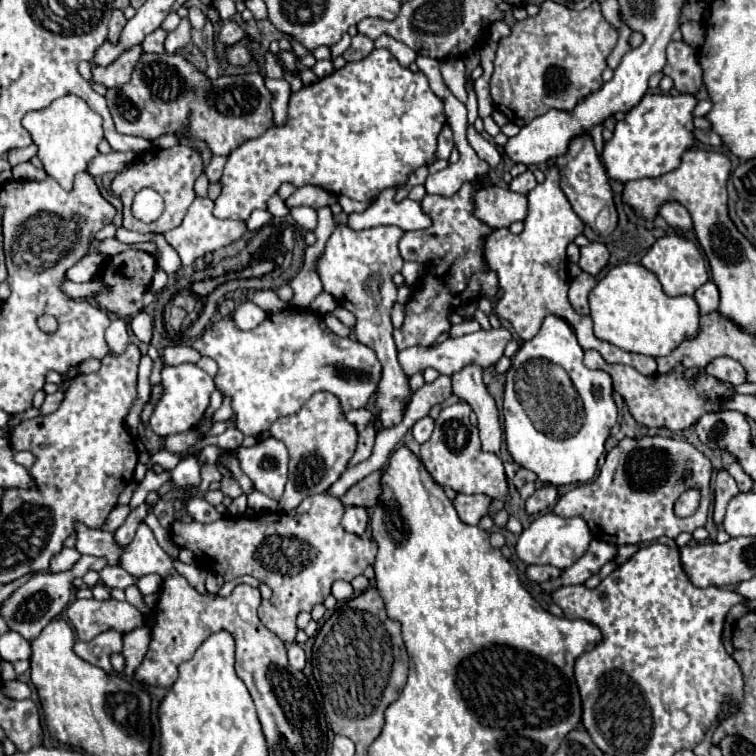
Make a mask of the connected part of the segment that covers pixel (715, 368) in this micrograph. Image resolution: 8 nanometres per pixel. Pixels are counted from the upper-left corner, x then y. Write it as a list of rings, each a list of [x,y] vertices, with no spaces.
[[[716,357],[712,359],[706,369],[704,369],[708,375],[720,379],[720,381],[728,381],[732,385],[740,385],[740,383],[746,383],[744,379],[744,367],[740,363],[736,363],[734,359],[730,357]]]

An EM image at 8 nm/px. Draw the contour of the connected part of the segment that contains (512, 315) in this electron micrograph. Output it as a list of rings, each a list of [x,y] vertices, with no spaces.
[[[550,165],[546,169],[546,181],[536,185],[530,191],[530,209],[528,209],[528,217],[524,219],[524,231],[520,235],[514,235],[508,229],[496,229],[486,239],[484,259],[498,273],[500,289],[502,289],[502,299],[496,305],[498,317],[508,321],[512,329],[518,333],[518,337],[524,341],[532,339],[538,333],[546,315],[562,317],[574,327],[580,347],[596,349],[608,363],[624,363],[624,365],[638,369],[642,375],[654,375],[656,361],[652,357],[628,353],[608,341],[596,339],[596,335],[592,333],[592,319],[582,317],[576,311],[572,311],[568,297],[566,297],[568,287],[570,287],[568,285],[570,275],[566,269],[568,267],[566,247],[582,231],[584,231],[584,223],[574,213],[570,201],[562,193],[556,167]]]

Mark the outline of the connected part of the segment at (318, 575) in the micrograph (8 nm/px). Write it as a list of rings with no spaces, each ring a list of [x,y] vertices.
[[[310,495],[300,505],[294,517],[286,513],[272,513],[272,515],[254,515],[254,517],[222,517],[214,523],[180,523],[174,521],[170,527],[172,541],[178,547],[186,547],[196,555],[196,561],[204,571],[220,573],[224,579],[236,579],[240,575],[252,575],[260,583],[266,583],[272,589],[272,597],[262,601],[258,609],[260,621],[274,631],[286,645],[294,641],[296,635],[296,615],[300,611],[312,611],[316,603],[322,603],[330,595],[330,587],[334,581],[344,579],[352,581],[356,575],[374,563],[376,557],[376,543],[372,539],[362,539],[358,535],[346,533],[340,527],[340,519],[344,513],[344,505],[340,499],[332,499],[330,495]]]

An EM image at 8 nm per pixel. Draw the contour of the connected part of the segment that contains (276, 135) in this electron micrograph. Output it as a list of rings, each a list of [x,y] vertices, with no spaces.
[[[374,49],[366,59],[348,63],[334,71],[334,75],[302,87],[290,97],[288,123],[284,127],[270,127],[262,137],[250,139],[230,153],[220,179],[222,195],[214,201],[214,215],[218,219],[246,221],[252,209],[266,209],[268,197],[272,197],[286,181],[296,187],[316,185],[354,201],[370,201],[384,189],[404,187],[410,173],[434,161],[436,137],[444,123],[444,105],[430,91],[424,73],[412,73],[402,67],[390,51]]]

